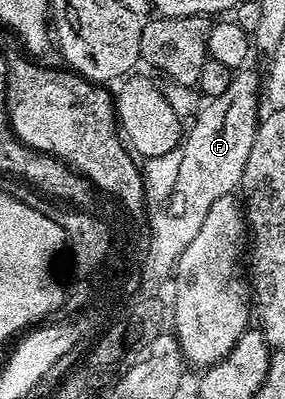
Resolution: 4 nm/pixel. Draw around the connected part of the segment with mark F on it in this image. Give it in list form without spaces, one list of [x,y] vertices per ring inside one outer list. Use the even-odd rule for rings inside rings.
[[[247,65],[239,67],[234,71],[232,81],[228,85],[228,89],[220,96],[211,98],[192,119],[188,130],[185,132],[184,138],[180,144],[182,156],[180,157],[180,174],[176,176],[176,185],[172,185],[172,189],[186,189],[186,213],[180,213],[180,217],[174,217],[170,221],[170,243],[162,245],[158,249],[158,259],[154,262],[158,263],[160,269],[168,269],[173,272],[178,265],[178,259],[184,253],[184,249],[188,247],[192,241],[192,237],[196,237],[196,233],[200,231],[200,225],[204,223],[204,216],[208,213],[208,209],[212,209],[212,201],[225,195],[234,195],[239,190],[242,174],[244,173],[244,165],[248,165],[248,153],[252,153],[252,141],[258,132],[258,124],[260,122],[260,114],[258,115],[258,103],[260,107],[260,75],[252,69],[253,66]]]

